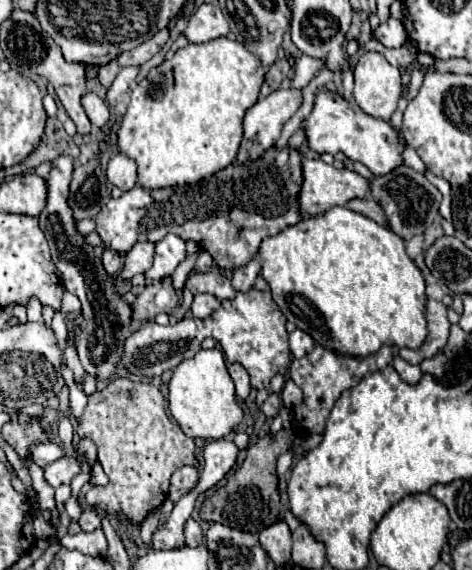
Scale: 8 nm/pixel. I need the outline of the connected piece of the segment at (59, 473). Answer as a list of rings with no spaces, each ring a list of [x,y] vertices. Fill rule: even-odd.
[[[64,456],[64,458],[56,460],[54,464],[50,464],[44,470],[44,476],[50,486],[58,488],[62,484],[70,484],[72,478],[80,472],[82,472],[82,458],[80,456]]]

